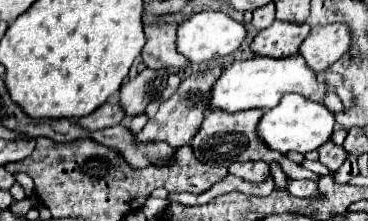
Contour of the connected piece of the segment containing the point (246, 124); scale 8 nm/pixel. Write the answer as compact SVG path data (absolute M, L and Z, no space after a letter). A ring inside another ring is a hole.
M249 109L239 113L223 113L223 111L211 111L205 115L197 135L191 139L193 153L199 161L205 161L209 165L229 165L231 161L267 161L267 163L279 163L284 173L293 179L310 178L311 171L301 165L283 157L277 151L271 151L265 147L265 143L255 135L257 121L261 119L261 109Z

